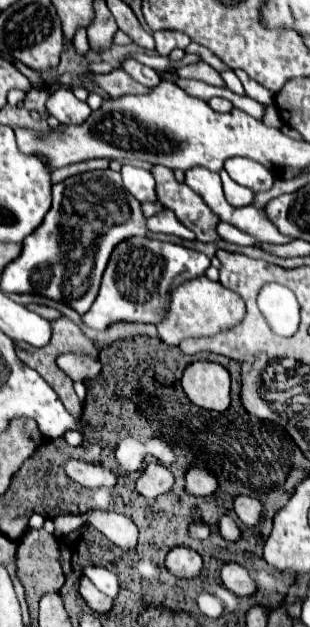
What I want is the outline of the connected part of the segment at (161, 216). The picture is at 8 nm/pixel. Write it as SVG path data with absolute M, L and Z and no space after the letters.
M166 207L148 219L148 229L172 233L172 235L178 235L178 237L184 237L184 239L194 239L194 233L186 225L182 225L182 221L176 217L174 211L170 211Z

